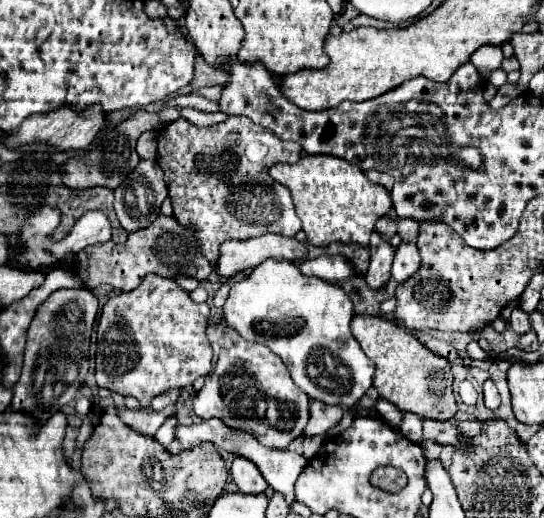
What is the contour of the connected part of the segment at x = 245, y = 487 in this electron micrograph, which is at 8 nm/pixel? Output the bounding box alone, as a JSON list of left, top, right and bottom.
[230,458,268,494]

